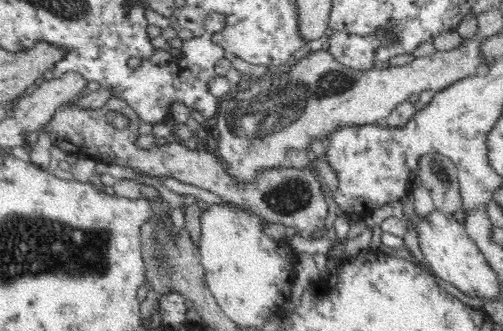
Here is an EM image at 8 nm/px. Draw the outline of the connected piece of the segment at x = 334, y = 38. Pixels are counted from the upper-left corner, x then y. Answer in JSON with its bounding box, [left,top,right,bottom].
[325,28,397,70]

